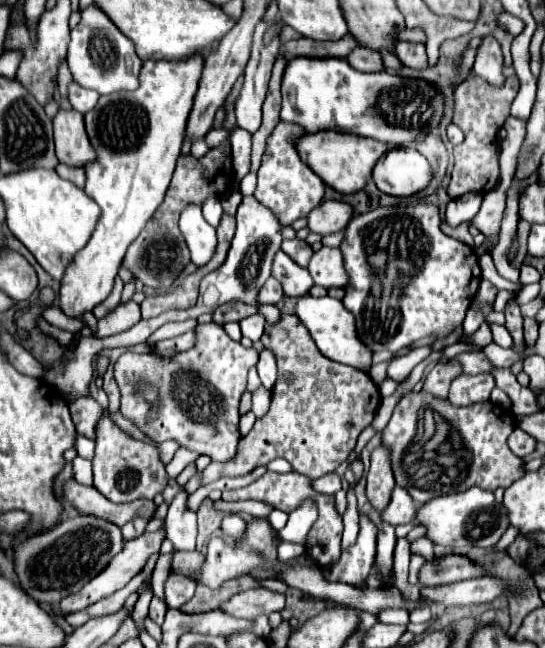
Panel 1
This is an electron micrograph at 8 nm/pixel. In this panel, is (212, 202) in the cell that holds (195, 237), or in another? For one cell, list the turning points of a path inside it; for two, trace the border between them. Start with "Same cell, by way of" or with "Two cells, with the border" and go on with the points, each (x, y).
Two cells, with the border (201, 207), (204, 218), (208, 221), (208, 224), (217, 229)

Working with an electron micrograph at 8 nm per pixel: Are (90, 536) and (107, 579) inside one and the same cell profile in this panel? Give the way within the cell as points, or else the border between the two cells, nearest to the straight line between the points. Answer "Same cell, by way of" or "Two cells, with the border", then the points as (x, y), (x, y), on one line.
Two cells, with the border (82, 589), (88, 582), (91, 582), (100, 574), (102, 570), (105, 570), (105, 567), (108, 567), (112, 558), (115, 558), (124, 549), (124, 546)

